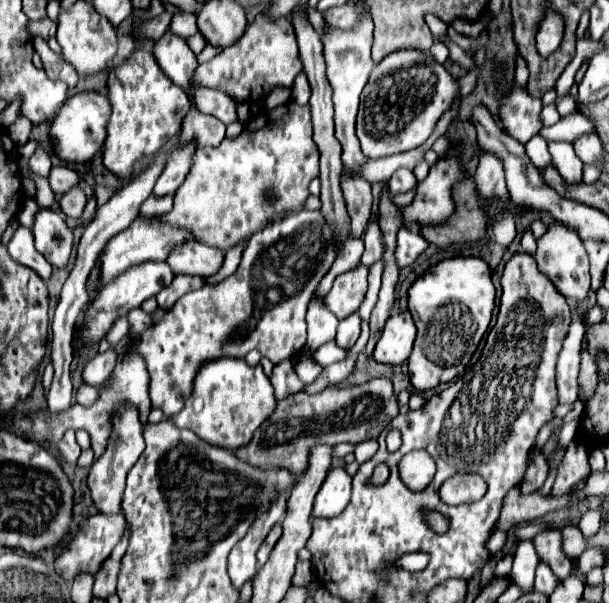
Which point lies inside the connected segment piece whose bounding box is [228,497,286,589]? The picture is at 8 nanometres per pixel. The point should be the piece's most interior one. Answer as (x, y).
(242, 564)

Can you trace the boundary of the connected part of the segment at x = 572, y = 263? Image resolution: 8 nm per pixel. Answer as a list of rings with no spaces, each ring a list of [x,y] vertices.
[[[550,223],[548,231],[538,239],[538,249],[534,255],[540,273],[544,273],[554,287],[570,301],[582,301],[590,289],[590,267],[584,243],[576,237],[574,229],[568,229],[560,223]]]

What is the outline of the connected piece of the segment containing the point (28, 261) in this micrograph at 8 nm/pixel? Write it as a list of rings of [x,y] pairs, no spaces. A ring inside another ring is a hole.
[[[26,227],[16,229],[12,241],[8,243],[8,253],[16,263],[34,269],[44,281],[48,281],[48,277],[52,273],[52,265],[48,265],[48,261],[36,251],[30,229],[26,229]]]

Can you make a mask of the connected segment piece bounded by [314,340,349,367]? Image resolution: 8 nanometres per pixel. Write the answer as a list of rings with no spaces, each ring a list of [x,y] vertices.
[[[333,340],[333,341],[330,341],[330,342],[328,342],[328,343],[325,343],[324,345],[322,345],[322,346],[320,346],[317,350],[316,350],[316,352],[314,353],[314,360],[316,361],[316,362],[318,362],[318,361],[320,361],[320,363],[324,363],[324,364],[321,364],[322,366],[328,366],[329,365],[329,363],[330,362],[332,362],[335,358],[337,359],[339,356],[338,355],[336,355],[336,357],[335,357],[335,353],[338,353],[337,351],[336,352],[334,352],[334,349],[340,349],[341,350],[341,352],[342,352],[342,355],[343,356],[341,356],[341,358],[342,359],[344,359],[347,355],[348,355],[348,352],[349,352],[349,349],[341,349],[341,348],[339,348],[337,345],[336,345],[336,343],[335,343],[335,341]]]

